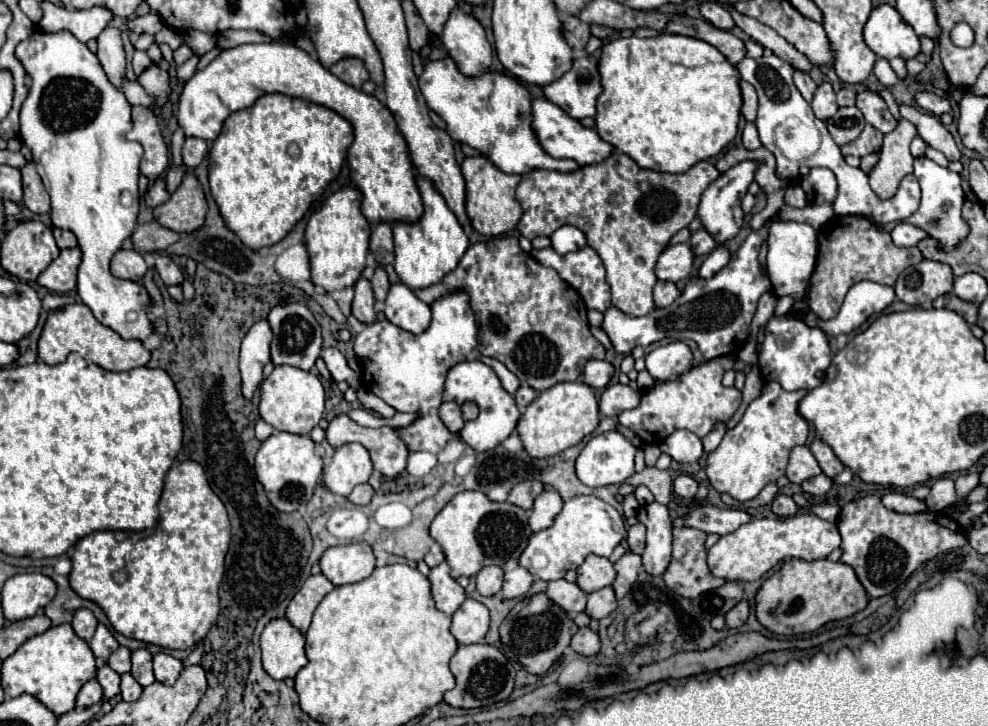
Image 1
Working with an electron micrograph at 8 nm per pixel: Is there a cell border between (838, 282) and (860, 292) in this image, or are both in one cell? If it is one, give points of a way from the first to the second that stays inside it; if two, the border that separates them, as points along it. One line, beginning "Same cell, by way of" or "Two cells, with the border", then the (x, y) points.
Two cells, with the border (802, 317), (808, 310), (813, 310), (815, 315), (824, 320), (836, 317), (849, 289), (861, 281), (869, 280), (883, 285), (894, 286)

